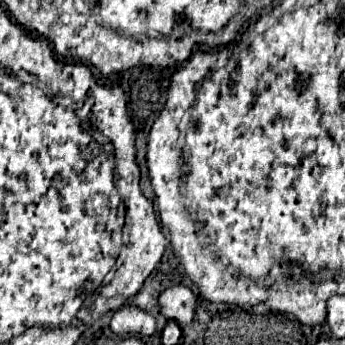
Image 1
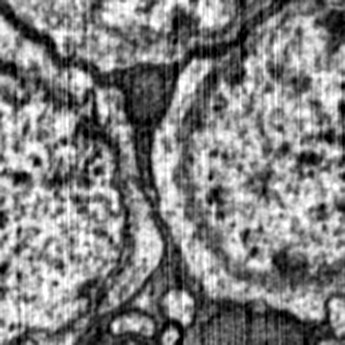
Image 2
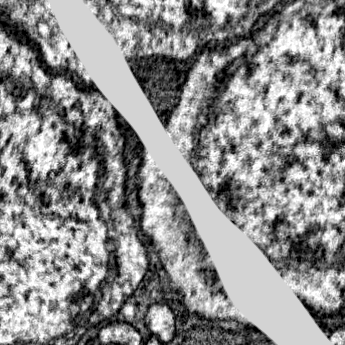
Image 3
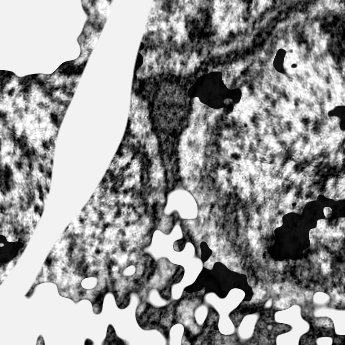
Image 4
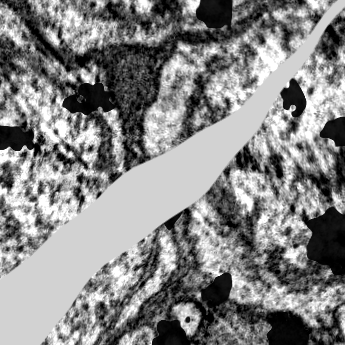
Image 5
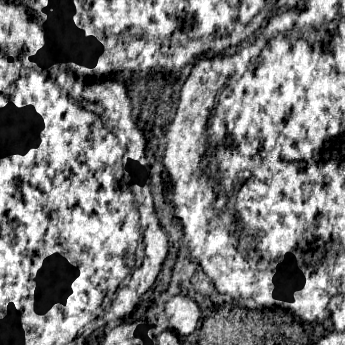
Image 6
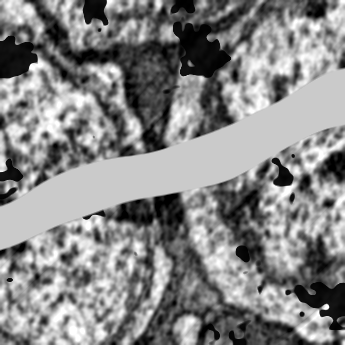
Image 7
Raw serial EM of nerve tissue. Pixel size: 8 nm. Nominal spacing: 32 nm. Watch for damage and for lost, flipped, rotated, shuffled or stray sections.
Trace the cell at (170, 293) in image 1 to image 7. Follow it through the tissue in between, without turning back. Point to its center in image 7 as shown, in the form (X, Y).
(186, 329)

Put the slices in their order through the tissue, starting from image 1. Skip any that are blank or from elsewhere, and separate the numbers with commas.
1, 2, 3, 4, 5, 6, 7

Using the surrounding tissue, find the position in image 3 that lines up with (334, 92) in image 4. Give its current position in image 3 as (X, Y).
(332, 68)

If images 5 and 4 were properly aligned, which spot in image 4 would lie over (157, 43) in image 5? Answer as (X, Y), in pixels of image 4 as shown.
(192, 71)

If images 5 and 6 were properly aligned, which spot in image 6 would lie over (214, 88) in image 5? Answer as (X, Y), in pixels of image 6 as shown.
(226, 101)

